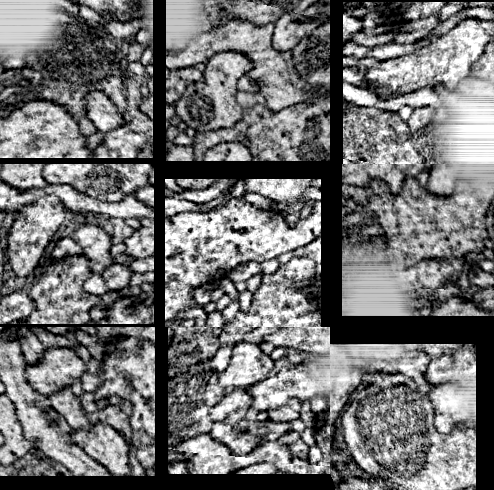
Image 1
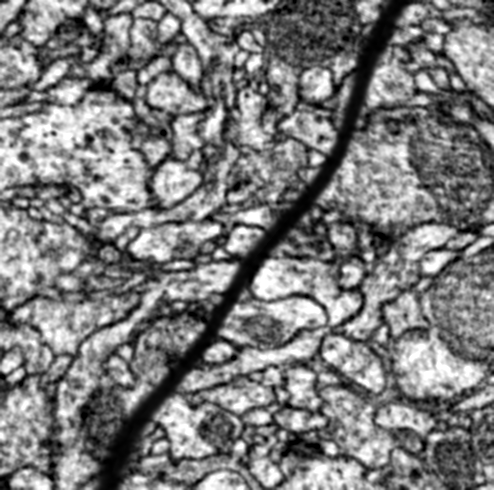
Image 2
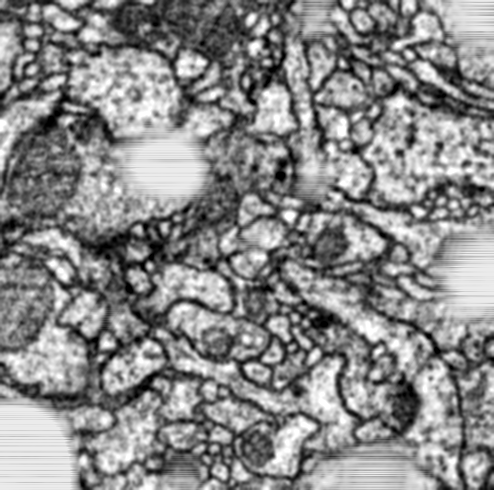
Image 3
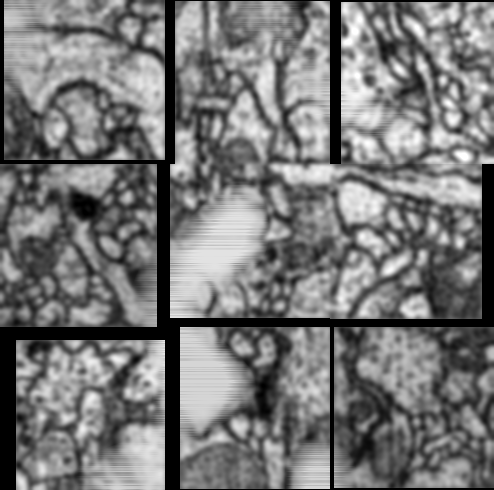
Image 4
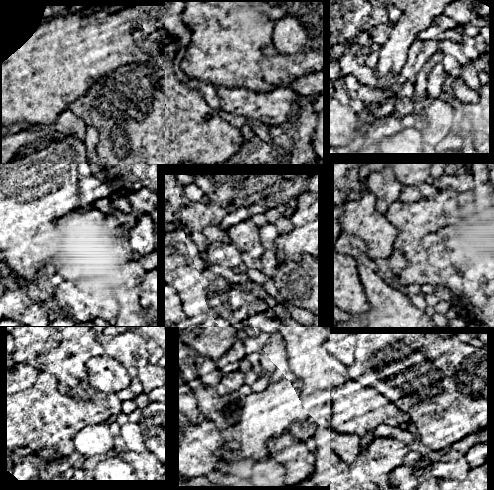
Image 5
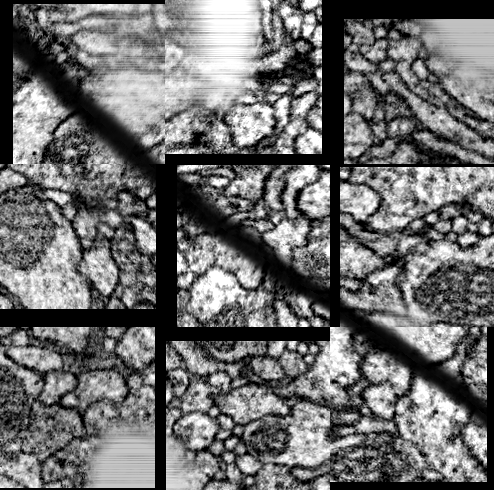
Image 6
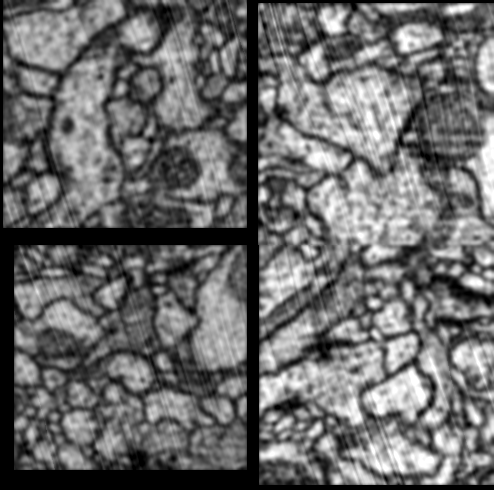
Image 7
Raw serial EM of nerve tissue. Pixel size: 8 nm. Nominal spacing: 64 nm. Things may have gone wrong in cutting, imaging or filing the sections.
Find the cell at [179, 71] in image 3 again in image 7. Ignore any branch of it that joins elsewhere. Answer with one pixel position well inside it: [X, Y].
[313, 59]

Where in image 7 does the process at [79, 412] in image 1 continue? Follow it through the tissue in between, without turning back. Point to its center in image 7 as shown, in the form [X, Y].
[402, 350]

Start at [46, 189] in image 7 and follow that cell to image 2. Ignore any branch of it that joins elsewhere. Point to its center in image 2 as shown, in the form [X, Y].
[38, 487]

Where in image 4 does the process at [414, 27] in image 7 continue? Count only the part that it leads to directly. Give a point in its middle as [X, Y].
[470, 420]

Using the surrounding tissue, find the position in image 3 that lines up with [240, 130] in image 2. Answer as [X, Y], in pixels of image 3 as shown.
[273, 120]

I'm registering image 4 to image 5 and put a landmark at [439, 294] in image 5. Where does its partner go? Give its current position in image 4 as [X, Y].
[296, 27]

